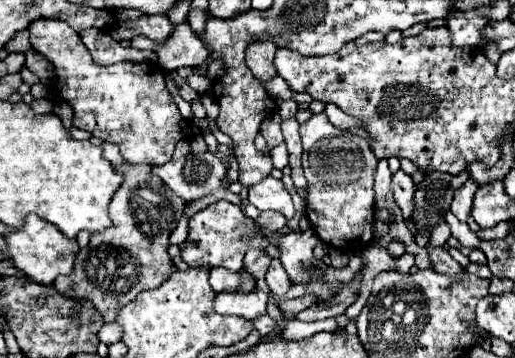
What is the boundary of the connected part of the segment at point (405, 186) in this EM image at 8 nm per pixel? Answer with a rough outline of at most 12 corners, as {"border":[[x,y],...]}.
{"border":[[402,169],[392,175],[394,201],[412,235],[416,225],[414,181]]}

